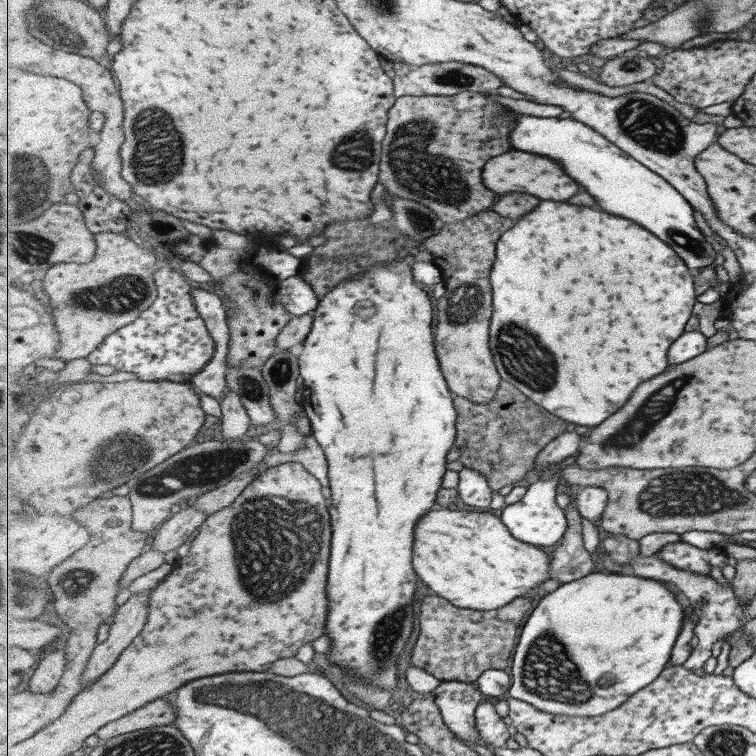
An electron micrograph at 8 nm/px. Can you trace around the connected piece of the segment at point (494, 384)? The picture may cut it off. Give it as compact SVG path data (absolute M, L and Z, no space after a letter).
M492 209L469 219L457 223L445 223L439 234L422 242L418 248L432 254L435 266L443 271L442 282L445 284L446 292L437 300L437 354L441 359L442 371L448 380L449 388L455 397L463 397L471 404L484 405L496 398L500 390L501 376L497 372L493 354L491 354L491 342L489 342L489 326L493 316L493 286L491 286L491 268L497 260L497 243L500 238L515 226L515 222L508 217L503 217Z

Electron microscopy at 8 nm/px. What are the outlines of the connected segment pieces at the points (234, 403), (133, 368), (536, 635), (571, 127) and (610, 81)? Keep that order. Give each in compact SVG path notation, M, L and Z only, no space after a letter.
M230 390L225 396L221 403L221 412L221 437L225 440L243 438L252 425L252 417L236 392Z
M171 266L157 270L155 279L158 297L152 306L140 314L140 319L106 338L104 343L88 356L91 364L108 364L116 371L133 372L141 380L164 381L169 380L171 374L192 377L212 362L217 343L209 334L205 320L194 304L192 288L195 284L191 284L186 276L181 276Z
M599 571L563 583L555 592L548 594L533 612L531 620L527 620L521 644L518 644L513 656L513 668L510 669L513 684L509 690L512 698L523 700L549 714L607 715L627 703L641 689L655 683L667 669L667 664L672 662L673 649L684 627L686 613L678 596L679 590L671 583L656 578Z
M519 113L514 120L516 125L510 134L512 149L549 156L563 164L565 172L595 196L605 212L633 222L637 220L637 224L649 228L666 244L671 244L689 268L701 270L715 262L720 253L718 246L697 228L695 208L664 176L659 176L613 141L607 140L597 129L573 117L543 118Z
M633 51L607 60L597 78L607 86L629 86L651 80L656 75L657 66L653 64L651 56Z

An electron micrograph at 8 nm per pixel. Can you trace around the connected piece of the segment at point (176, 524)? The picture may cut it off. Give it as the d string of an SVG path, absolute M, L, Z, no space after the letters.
M195 504L181 509L162 524L158 533L152 537L150 546L159 550L160 554L176 551L183 544L189 544L187 540L205 522L207 517L208 514L204 510L196 508Z

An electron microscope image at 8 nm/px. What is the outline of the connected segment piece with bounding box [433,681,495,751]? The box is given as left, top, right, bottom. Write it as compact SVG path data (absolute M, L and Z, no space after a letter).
M443 681L434 691L434 699L437 706L441 709L445 723L449 729L455 733L460 739L469 742L475 742L491 750L495 748L492 744L488 744L481 737L481 733L477 731L476 710L486 701L486 697L473 684L458 681Z

